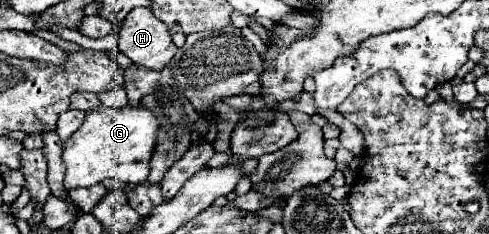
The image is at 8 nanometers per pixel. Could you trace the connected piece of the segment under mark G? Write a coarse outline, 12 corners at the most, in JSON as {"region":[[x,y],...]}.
{"region":[[98,108],[64,142],[64,192],[146,182],[156,118]]}

